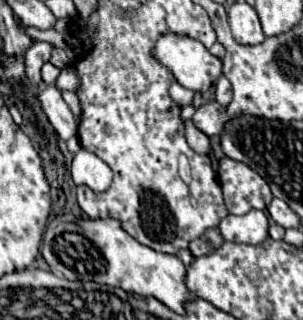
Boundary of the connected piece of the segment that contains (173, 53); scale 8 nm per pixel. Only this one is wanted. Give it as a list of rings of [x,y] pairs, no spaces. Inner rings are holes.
[[[162,34],[152,50],[154,58],[160,60],[164,66],[168,66],[174,74],[174,78],[188,90],[192,92],[206,92],[208,88],[214,86],[214,82],[222,76],[222,60],[212,56],[202,42],[192,40],[188,36],[178,36],[178,34]]]

